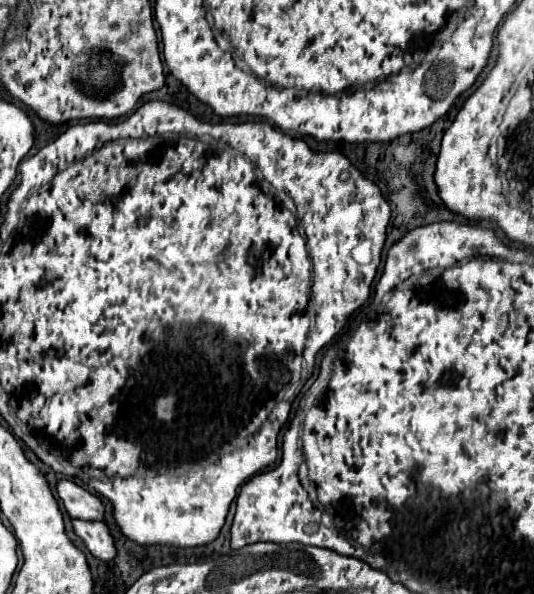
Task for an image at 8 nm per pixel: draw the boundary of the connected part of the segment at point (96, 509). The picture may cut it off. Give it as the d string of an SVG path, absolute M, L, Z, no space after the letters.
M58 481L58 495L64 501L64 507L72 519L84 521L104 521L104 505L100 497L82 489L74 481Z

